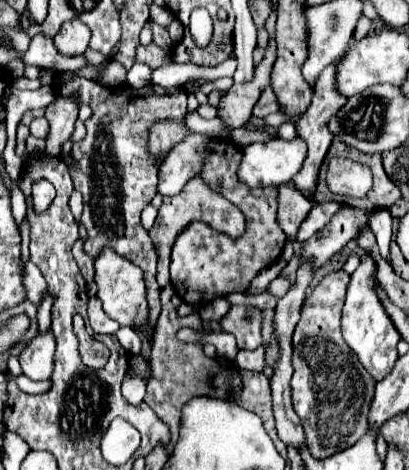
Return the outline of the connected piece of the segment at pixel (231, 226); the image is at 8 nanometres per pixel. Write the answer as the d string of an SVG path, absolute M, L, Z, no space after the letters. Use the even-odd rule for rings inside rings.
M199 178L189 180L185 184L185 188L177 196L163 198L163 206L159 208L157 220L155 220L155 224L153 224L151 232L149 232L149 236L151 236L151 240L153 240L155 248L157 248L157 256L159 256L159 262L157 262L157 282L159 282L159 286L169 284L169 254L171 254L171 246L173 246L173 242L177 238L177 232L181 232L185 228L185 224L189 224L193 220L205 220L215 230L225 232L231 238L237 238L237 236L241 236L245 232L245 218L229 200L225 200L217 192L209 190L209 186L203 180L199 180Z

